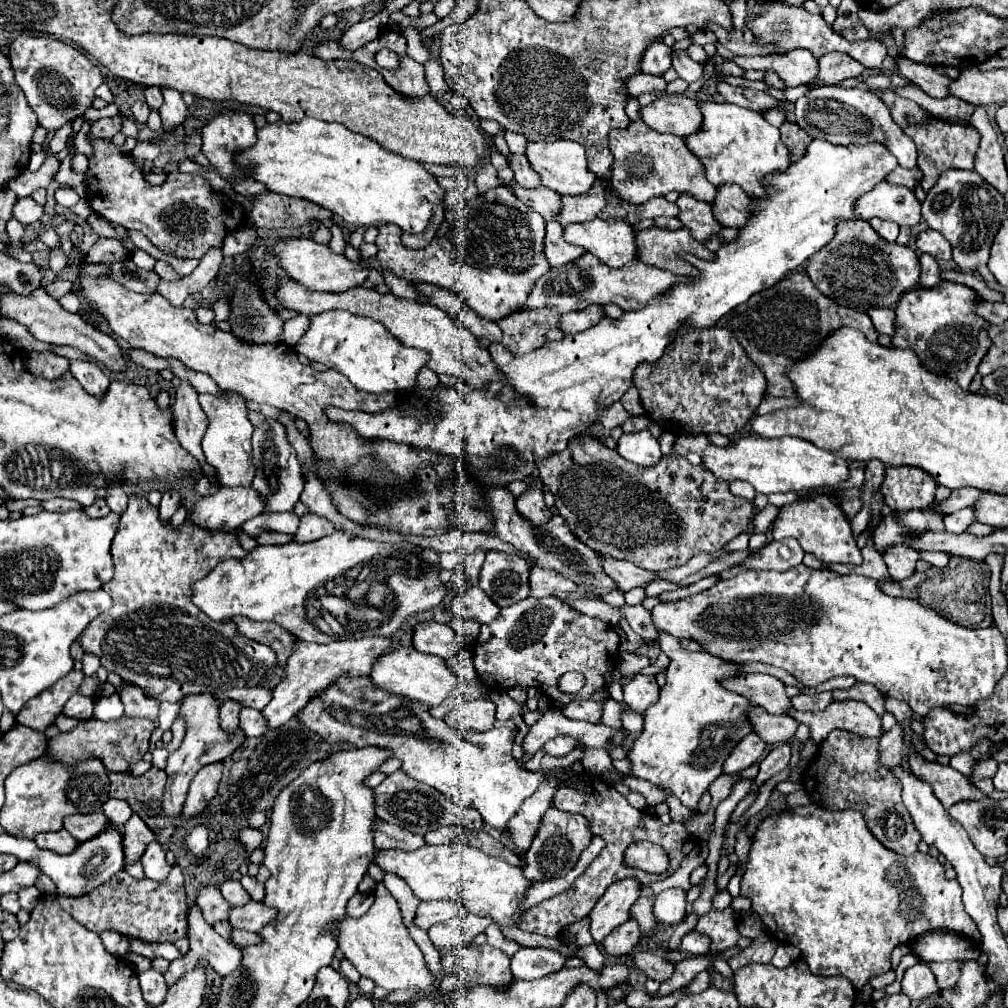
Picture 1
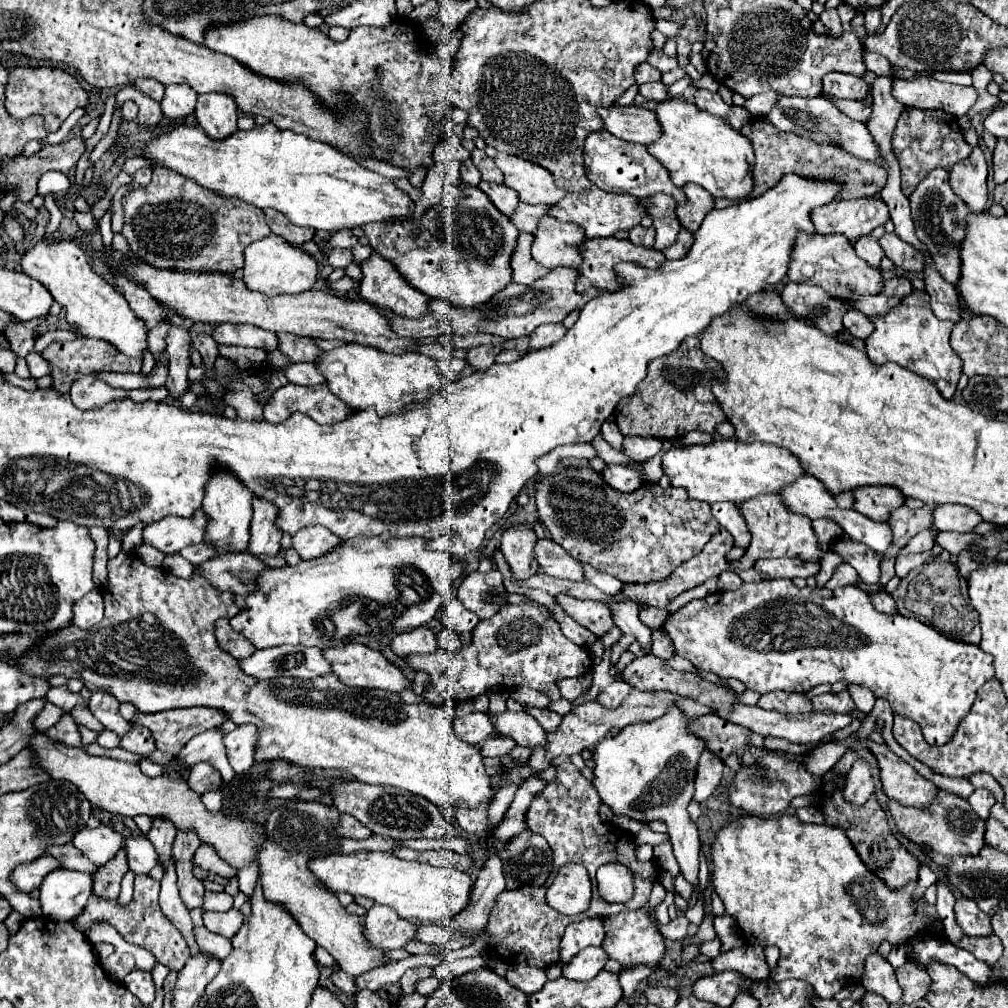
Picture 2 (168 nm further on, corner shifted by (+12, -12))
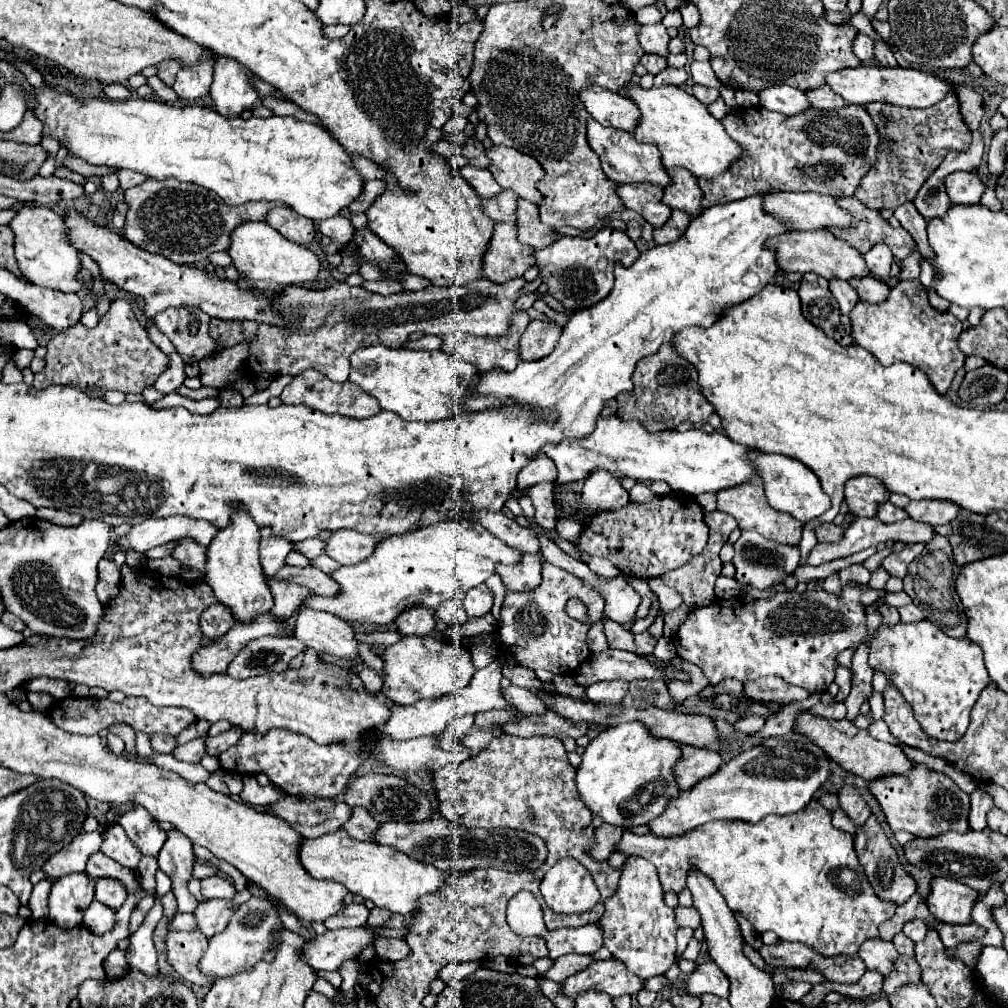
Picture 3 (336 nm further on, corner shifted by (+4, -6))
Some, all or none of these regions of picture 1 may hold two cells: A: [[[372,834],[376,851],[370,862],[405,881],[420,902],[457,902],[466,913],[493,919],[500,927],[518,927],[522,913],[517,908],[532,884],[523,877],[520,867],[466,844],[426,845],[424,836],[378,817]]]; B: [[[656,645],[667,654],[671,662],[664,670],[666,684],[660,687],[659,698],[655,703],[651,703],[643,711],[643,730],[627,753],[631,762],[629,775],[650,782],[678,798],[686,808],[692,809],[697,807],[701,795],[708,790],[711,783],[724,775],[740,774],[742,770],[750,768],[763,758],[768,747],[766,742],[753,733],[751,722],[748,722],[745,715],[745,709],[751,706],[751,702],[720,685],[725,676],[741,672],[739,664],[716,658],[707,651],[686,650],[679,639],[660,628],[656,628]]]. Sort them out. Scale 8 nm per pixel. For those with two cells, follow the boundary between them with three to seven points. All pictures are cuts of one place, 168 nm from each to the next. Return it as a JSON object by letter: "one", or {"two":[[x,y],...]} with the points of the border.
{"A":{"two":[[425,845],[410,851],[398,848],[376,849]]},"B":{"two":[[752,733],[747,733],[727,755],[721,766],[721,773],[723,775]]}}

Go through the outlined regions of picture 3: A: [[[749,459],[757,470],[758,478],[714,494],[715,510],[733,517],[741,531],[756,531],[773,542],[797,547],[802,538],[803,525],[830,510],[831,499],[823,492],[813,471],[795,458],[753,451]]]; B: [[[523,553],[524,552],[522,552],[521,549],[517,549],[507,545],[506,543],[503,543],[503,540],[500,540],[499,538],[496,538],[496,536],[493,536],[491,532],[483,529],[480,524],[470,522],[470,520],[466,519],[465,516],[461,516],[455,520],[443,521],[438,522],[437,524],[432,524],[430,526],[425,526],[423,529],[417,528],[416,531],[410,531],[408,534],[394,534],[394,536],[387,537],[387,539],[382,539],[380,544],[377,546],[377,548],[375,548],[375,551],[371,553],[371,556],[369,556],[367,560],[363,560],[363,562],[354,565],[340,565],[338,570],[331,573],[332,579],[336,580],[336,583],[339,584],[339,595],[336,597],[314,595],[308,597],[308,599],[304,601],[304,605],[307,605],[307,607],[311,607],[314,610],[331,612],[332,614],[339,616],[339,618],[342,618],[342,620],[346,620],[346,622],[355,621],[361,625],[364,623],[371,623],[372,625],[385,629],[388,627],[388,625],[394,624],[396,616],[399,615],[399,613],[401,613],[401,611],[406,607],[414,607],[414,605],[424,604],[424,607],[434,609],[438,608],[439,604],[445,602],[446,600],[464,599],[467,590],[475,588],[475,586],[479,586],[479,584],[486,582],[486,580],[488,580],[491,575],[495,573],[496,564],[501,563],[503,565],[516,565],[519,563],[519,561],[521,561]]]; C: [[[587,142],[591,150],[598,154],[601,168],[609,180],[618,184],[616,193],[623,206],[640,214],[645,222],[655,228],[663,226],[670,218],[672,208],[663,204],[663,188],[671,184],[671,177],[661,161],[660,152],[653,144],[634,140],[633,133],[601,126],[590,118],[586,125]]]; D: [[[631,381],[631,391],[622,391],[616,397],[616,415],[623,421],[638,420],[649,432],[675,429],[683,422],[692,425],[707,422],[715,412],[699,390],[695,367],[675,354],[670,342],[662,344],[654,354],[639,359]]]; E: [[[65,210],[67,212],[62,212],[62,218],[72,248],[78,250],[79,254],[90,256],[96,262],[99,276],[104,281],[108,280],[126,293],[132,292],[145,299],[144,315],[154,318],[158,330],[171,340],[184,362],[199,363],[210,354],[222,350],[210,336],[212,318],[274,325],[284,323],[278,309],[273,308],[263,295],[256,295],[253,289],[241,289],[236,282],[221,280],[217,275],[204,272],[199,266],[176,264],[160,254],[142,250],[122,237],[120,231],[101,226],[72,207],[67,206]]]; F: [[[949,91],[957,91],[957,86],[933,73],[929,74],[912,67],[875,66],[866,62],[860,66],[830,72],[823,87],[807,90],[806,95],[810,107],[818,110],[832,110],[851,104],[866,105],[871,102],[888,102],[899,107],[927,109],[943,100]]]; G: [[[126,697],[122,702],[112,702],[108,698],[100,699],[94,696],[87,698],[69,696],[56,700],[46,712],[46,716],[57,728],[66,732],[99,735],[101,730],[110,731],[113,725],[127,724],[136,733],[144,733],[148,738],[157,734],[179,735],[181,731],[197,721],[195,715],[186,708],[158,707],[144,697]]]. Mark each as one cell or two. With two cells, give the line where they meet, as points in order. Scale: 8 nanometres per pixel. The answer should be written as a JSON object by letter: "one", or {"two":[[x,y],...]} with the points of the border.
{"A":{"two":[[759,477],[766,501],[774,509],[788,513],[803,524]]},"B":"one","C":{"two":[[618,185],[624,182],[646,181],[655,183],[662,188]]},"D":"one","E":{"two":[[154,317],[159,311],[170,306],[198,306],[212,317]]},"F":{"two":[[827,82],[836,93],[846,104]]},"G":"one"}

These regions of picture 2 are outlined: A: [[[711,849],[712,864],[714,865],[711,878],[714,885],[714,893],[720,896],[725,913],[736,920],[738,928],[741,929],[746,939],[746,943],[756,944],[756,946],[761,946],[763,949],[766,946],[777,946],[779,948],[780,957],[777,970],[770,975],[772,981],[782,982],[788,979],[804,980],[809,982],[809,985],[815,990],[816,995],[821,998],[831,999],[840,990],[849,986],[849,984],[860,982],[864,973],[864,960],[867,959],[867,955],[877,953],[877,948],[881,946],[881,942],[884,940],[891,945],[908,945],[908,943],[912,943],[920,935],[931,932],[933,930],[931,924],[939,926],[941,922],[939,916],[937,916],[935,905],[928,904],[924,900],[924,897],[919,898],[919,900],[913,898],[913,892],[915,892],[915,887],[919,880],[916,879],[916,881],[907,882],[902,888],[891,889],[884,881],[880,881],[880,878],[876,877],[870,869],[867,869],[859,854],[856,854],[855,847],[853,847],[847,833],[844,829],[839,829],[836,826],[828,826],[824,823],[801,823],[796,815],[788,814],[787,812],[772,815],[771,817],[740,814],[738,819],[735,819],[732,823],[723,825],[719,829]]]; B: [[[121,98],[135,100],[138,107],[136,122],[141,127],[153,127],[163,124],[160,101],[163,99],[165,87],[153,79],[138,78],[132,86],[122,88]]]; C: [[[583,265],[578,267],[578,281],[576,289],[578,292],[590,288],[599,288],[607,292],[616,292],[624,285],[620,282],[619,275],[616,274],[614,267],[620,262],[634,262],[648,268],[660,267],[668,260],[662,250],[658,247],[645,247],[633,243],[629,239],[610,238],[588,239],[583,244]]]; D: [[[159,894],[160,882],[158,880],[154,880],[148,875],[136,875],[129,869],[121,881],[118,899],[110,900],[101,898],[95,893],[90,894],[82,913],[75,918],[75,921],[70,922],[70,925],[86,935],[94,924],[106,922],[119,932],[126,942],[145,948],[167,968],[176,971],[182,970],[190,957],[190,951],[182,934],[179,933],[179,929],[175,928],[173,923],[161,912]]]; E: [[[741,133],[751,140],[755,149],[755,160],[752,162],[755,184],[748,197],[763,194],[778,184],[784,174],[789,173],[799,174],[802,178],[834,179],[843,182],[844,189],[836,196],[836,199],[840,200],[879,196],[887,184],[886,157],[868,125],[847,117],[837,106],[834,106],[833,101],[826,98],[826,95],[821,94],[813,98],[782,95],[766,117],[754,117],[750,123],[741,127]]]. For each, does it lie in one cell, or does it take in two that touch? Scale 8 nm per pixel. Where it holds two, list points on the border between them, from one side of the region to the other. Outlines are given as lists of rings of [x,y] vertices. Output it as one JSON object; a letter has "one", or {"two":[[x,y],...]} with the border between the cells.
{"A":"one","B":{"two":[[131,86],[145,94],[159,102]]},"C":"one","D":{"two":[[136,875],[133,881],[131,899],[122,904],[117,900]]},"E":{"two":[[766,117],[778,129],[818,143],[837,145],[861,159],[884,167]]}}

